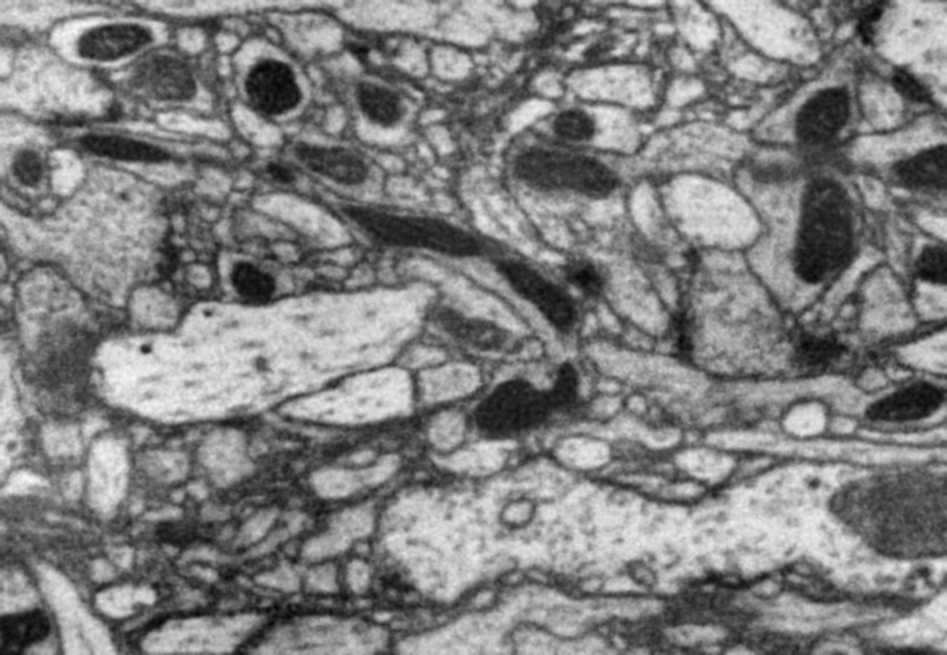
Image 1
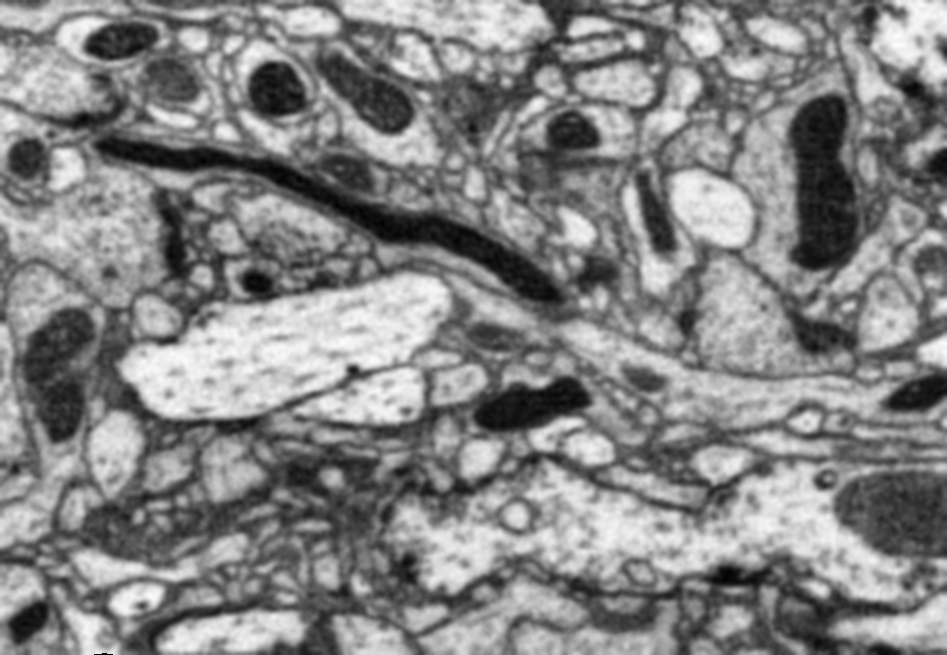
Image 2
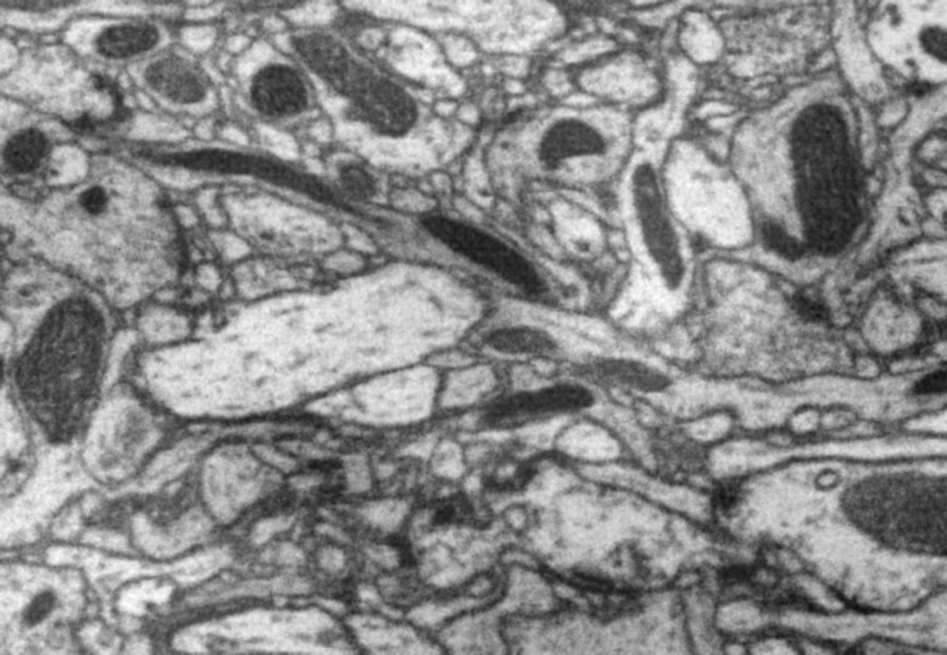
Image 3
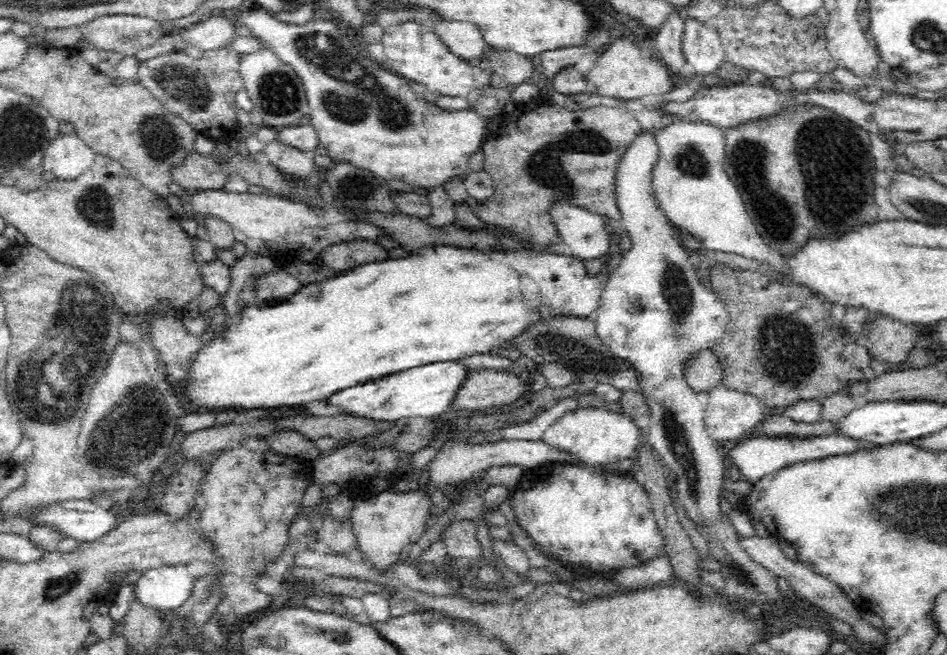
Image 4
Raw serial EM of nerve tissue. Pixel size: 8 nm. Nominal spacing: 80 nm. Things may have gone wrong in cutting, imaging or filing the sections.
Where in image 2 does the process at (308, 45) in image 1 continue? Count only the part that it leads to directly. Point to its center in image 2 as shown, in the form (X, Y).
(311, 20)

